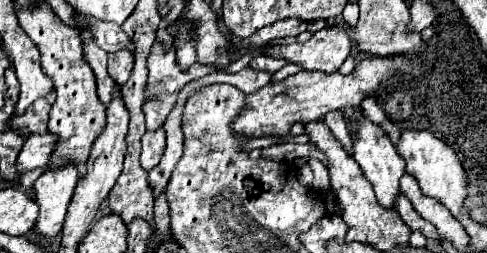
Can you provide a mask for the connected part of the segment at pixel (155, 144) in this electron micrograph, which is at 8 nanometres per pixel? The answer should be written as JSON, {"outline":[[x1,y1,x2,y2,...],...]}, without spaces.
{"outline":[[159,128,159,132,145,132,141,138,143,150,141,150,141,166,145,170,151,170,159,164,163,152,165,152,165,130]]}

